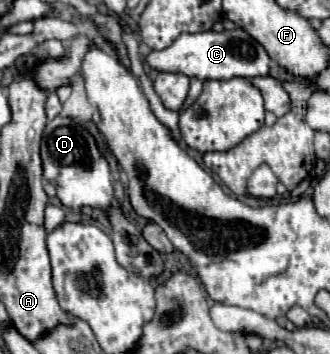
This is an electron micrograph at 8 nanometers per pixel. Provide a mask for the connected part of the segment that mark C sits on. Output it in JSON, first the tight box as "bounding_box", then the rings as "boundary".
{"bounding_box":[146,28,270,80],"boundary":[[[242,28],[224,32],[200,32],[200,34],[180,34],[172,46],[146,54],[146,62],[160,72],[180,72],[198,80],[228,80],[228,78],[254,78],[268,76],[270,58],[266,50],[250,38]]]}

